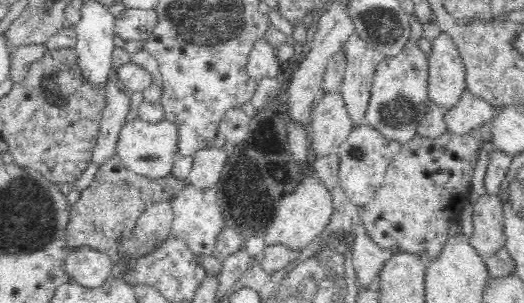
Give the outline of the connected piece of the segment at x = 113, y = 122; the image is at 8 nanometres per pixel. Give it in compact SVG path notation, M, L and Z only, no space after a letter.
M109 84L107 105L101 116L99 136L91 154L91 163L105 164L114 156L117 149L121 127L131 117L131 94L126 90L119 90Z

